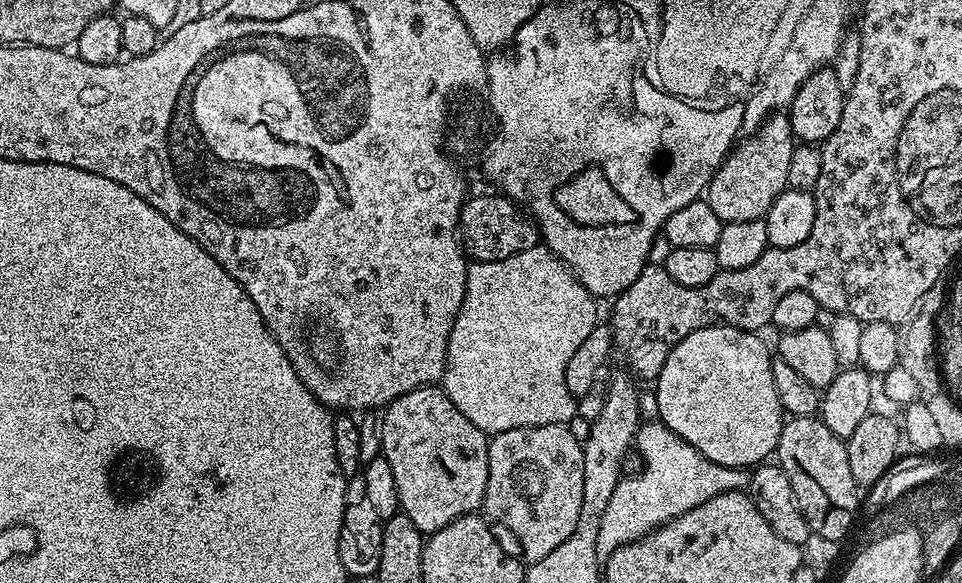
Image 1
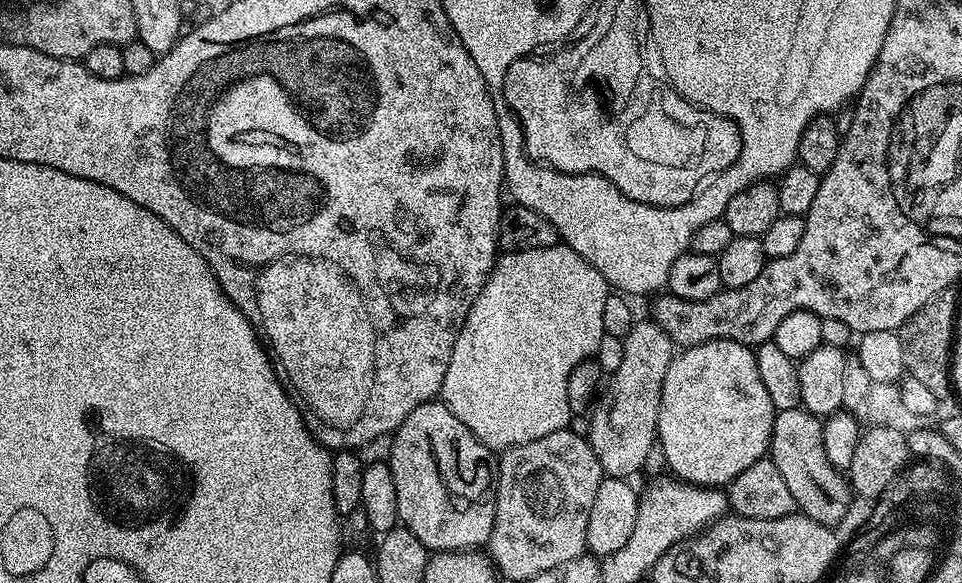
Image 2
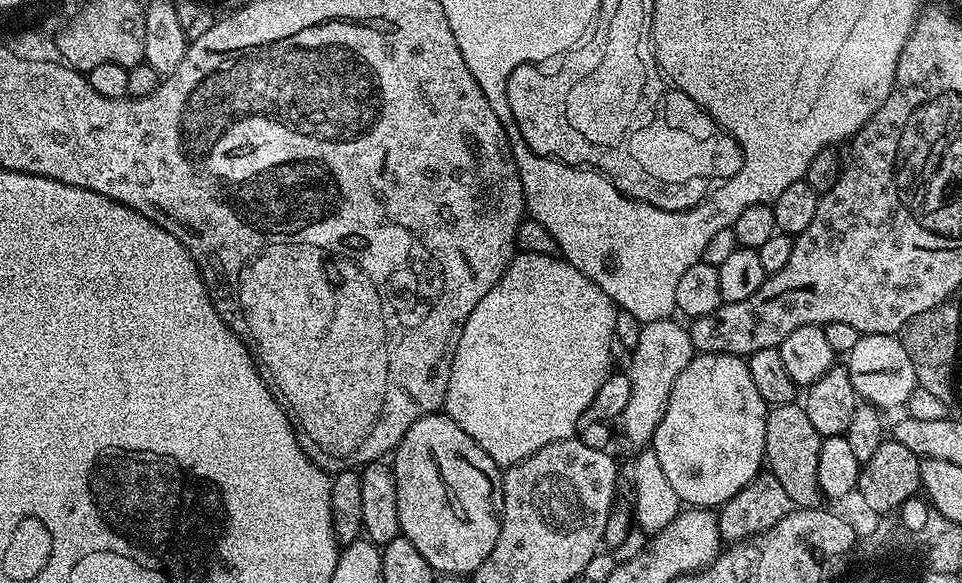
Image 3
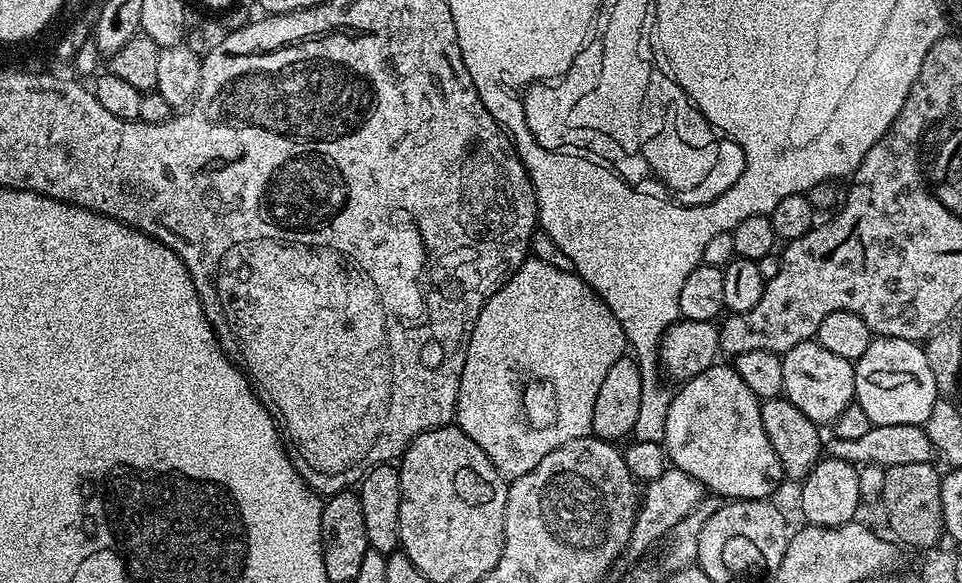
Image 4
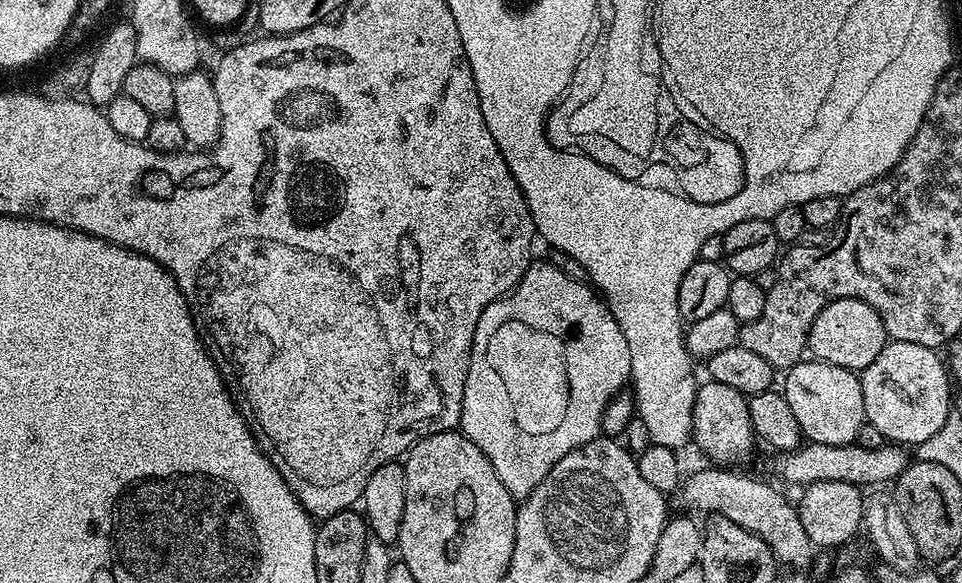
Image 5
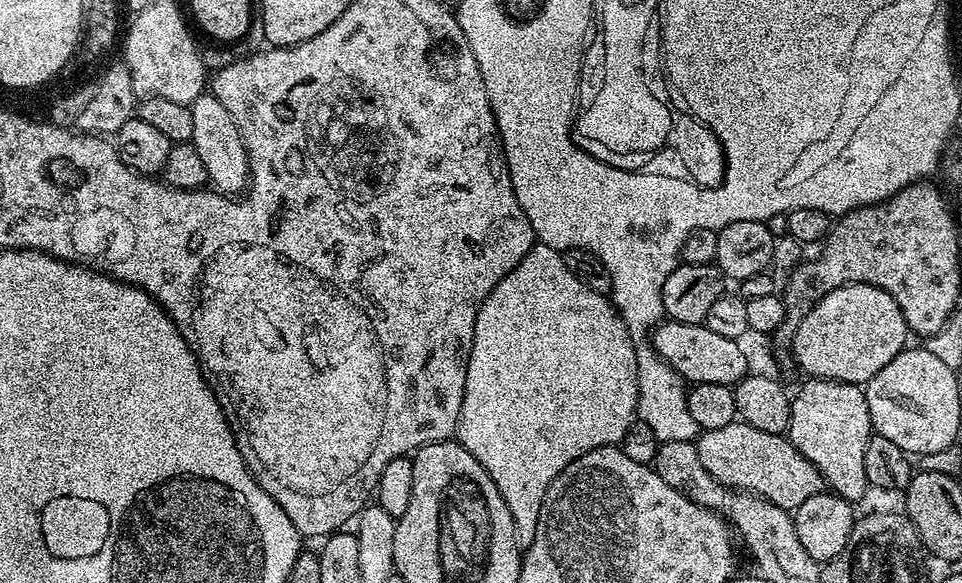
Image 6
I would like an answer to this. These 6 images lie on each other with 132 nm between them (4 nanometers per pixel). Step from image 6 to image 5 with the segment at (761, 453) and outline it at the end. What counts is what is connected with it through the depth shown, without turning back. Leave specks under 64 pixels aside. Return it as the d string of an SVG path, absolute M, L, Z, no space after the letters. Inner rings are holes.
M886 442L880 448L867 448L861 444L826 446L825 444L801 443L793 452L785 452L779 457L776 472L788 484L807 486L814 482L850 482L857 486L864 484L884 484L894 482L900 471L908 467L908 457L903 447Z

